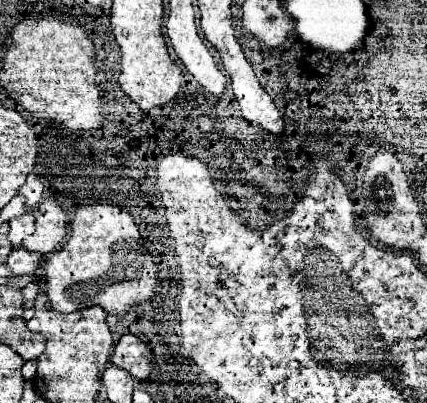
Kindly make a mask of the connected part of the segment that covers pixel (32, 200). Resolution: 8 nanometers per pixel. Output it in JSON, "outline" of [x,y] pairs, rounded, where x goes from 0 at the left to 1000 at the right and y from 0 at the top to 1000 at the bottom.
{"outline":[[[70,429],[61,454],[42,469],[42,484],[61,489],[61,514],[70,519],[98,499],[98,474],[103,474],[103,459],[94,454],[94,444],[80,429]]]}

